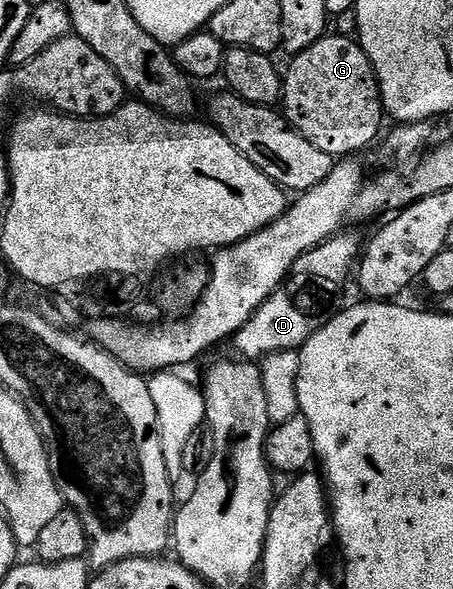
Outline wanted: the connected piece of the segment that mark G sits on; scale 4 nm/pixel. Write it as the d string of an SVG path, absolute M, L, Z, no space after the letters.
M335 33L325 34L310 49L291 60L292 64L282 75L284 94L282 114L298 134L306 137L314 149L330 153L334 157L352 157L355 151L364 151L380 135L380 126L386 120L384 103L380 99L380 84L376 82L376 71L368 55L355 38Z

